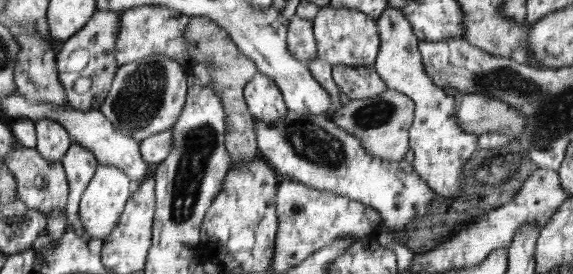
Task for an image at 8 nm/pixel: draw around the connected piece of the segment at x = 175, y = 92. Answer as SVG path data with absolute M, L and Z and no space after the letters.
M167 54L145 56L134 63L122 65L113 79L109 94L99 108L117 127L127 135L134 137L138 142L148 139L164 131L170 131L181 116L188 98L189 71L177 60L172 60Z

